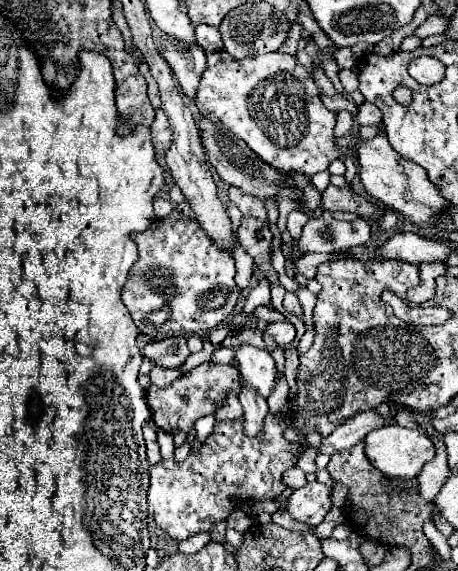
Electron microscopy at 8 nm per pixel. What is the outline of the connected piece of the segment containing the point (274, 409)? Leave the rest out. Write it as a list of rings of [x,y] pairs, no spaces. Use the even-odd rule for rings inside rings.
[[[276,372],[276,386],[272,388],[272,394],[268,396],[268,406],[270,406],[270,412],[272,414],[284,414],[288,408],[288,394],[290,394],[290,388],[288,388],[288,382],[286,378]]]

